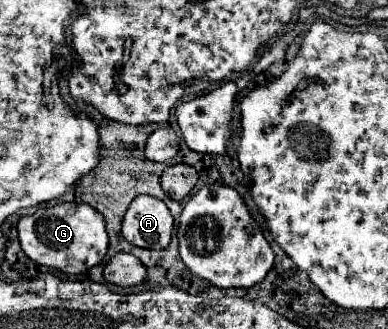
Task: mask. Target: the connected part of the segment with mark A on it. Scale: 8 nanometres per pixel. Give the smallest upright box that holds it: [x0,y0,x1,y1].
[122,196,174,250]

